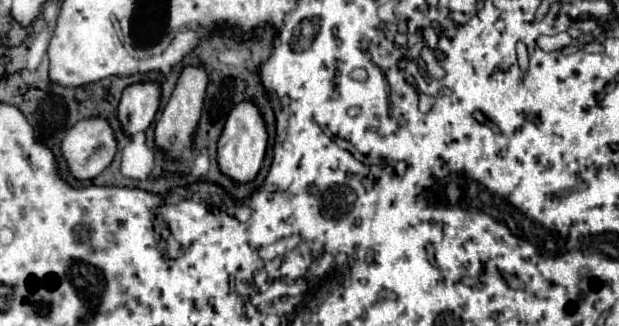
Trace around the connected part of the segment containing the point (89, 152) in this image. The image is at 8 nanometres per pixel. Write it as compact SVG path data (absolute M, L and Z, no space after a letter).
M87 117L77 121L61 143L69 171L77 179L97 177L115 157L115 131L105 117Z

